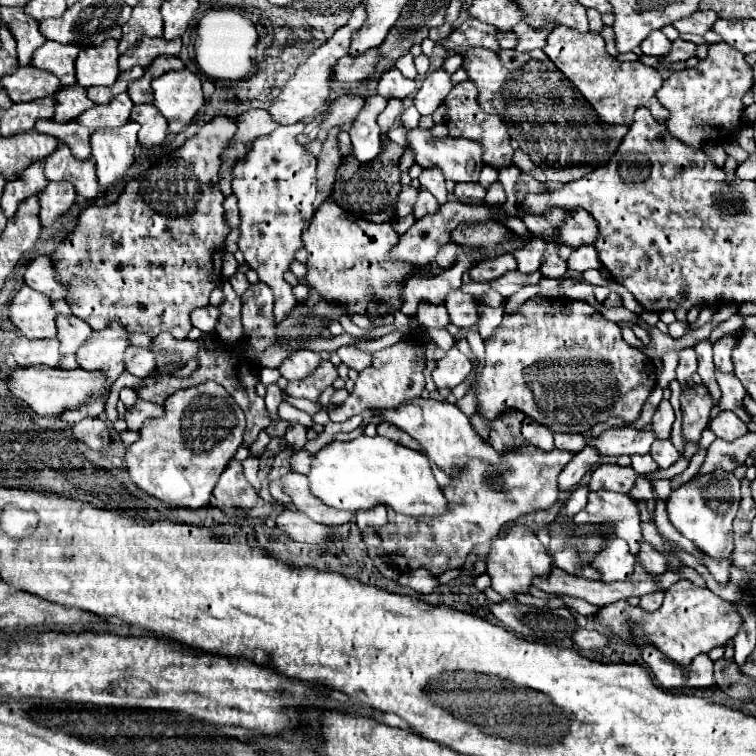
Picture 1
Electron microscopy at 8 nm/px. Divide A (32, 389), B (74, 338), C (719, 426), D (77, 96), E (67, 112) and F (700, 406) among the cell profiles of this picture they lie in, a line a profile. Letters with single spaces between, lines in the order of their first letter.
A
B
C
D E
F

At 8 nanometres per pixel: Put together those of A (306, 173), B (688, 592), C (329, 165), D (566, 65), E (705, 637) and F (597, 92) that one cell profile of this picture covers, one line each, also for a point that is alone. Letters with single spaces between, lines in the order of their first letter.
A
B E
C
D F

